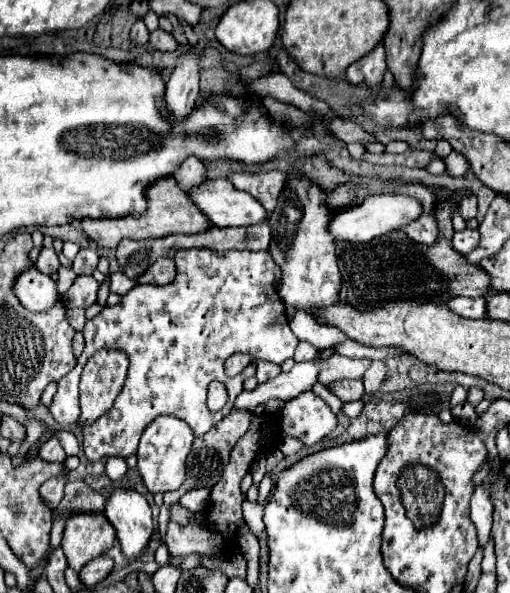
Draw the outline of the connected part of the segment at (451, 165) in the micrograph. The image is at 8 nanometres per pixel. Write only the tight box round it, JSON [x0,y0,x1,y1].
[444,151,470,177]

